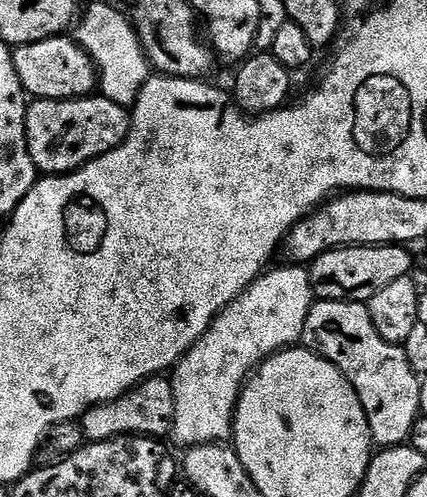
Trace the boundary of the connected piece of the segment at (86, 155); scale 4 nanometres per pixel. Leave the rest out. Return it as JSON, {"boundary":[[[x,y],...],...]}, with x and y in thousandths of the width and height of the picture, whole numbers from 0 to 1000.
{"boundary":[[[234,191],[169,195],[162,203],[80,201],[59,223],[63,296],[89,342],[105,352],[173,348],[213,320],[279,296],[302,268],[304,221]]]}

